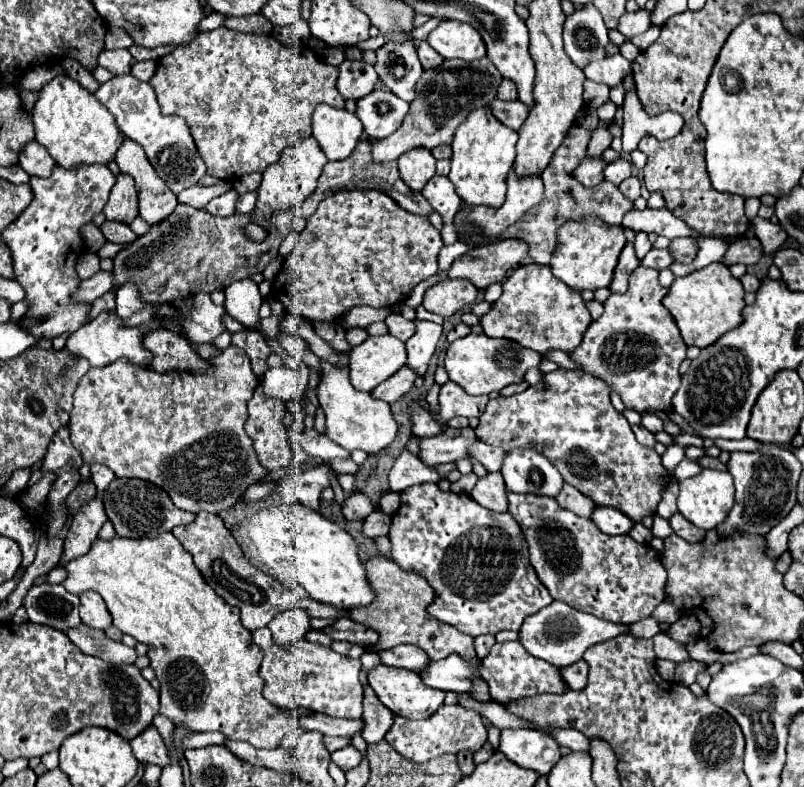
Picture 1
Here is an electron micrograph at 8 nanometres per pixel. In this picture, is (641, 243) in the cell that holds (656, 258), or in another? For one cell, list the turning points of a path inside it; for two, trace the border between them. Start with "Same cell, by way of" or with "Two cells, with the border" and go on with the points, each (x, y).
Two cells, with the border (640, 260), (643, 259), (646, 256), (646, 253), (648, 253), (648, 251), (650, 251), (650, 249), (652, 248)

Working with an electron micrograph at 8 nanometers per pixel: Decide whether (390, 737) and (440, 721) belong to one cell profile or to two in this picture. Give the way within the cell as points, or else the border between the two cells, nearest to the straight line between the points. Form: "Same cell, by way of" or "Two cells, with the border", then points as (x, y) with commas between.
Same cell, by way of (399, 735), (406, 740)

